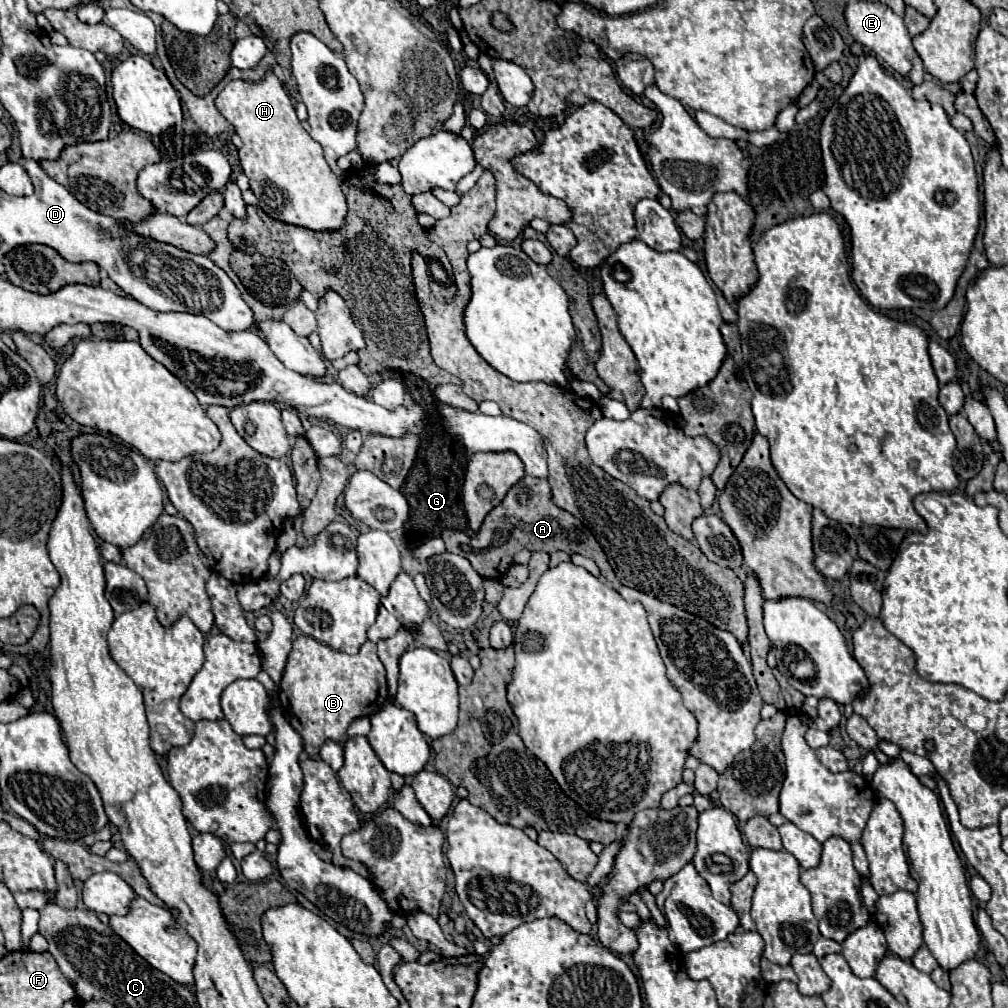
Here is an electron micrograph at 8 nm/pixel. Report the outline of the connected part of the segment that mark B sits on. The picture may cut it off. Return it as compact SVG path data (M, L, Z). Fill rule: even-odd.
M298 636L292 642L288 662L280 680L278 700L284 718L302 736L304 750L310 758L318 758L318 750L326 740L344 744L352 720L376 714L388 698L386 670L376 654L376 644L362 644L360 652L350 656L334 650L312 636Z

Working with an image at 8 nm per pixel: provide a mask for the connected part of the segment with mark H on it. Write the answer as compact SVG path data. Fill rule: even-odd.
M272 70L258 84L230 82L216 98L216 106L244 142L238 150L242 170L250 180L258 206L270 218L314 232L344 228L346 200L340 180L326 164L322 146L302 128L288 92Z

